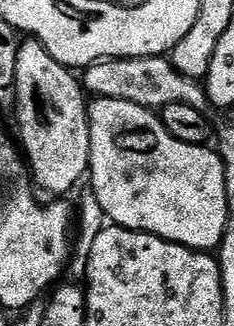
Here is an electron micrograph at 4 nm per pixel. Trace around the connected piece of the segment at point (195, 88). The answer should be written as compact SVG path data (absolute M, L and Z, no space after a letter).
M167 57L106 58L92 63L82 74L82 85L92 98L130 100L130 104L144 106L153 112L171 102L190 104L190 108L207 111L210 103L204 87L193 78L184 78L172 67Z

